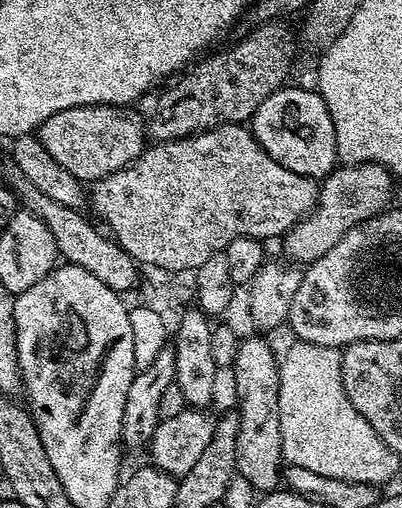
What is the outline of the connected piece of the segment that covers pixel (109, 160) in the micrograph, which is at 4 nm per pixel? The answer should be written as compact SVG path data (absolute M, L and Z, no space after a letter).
M85 105L61 109L61 113L53 113L39 127L37 134L45 153L87 185L94 185L98 179L109 177L109 173L129 166L145 149L144 116L130 106Z

